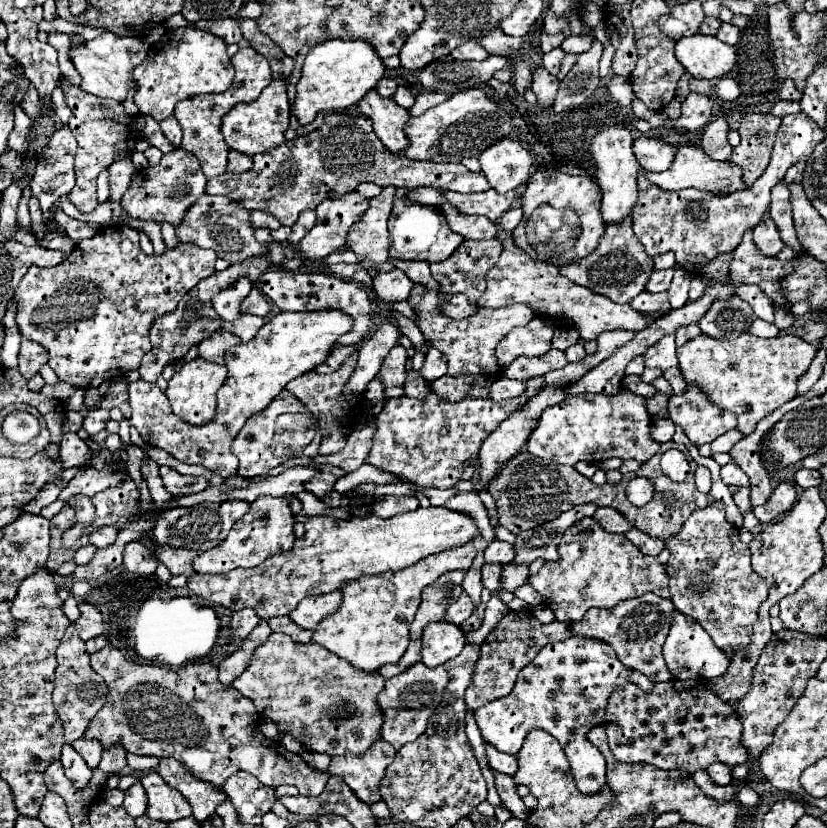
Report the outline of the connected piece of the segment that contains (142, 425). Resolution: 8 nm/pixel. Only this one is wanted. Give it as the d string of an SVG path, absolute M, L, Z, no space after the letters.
M341 310L279 312L251 342L237 344L225 352L227 380L217 392L217 416L213 422L191 426L181 418L175 418L167 396L157 388L157 384L137 380L129 384L131 424L149 446L163 448L177 460L185 464L199 464L223 478L233 476L237 474L237 458L231 452L231 442L243 428L245 420L251 414L265 410L269 402L281 394L289 380L323 364L337 346L337 338L347 334L351 328L353 322L349 322L349 314L341 314Z

